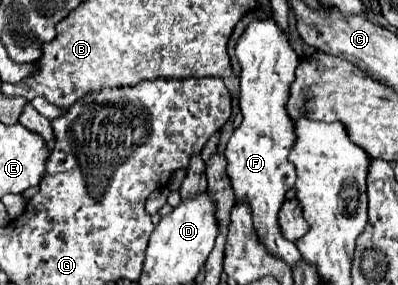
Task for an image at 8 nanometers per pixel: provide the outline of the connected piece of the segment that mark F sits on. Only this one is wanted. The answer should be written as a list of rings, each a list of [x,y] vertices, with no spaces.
[[[273,17],[251,21],[235,43],[235,55],[241,65],[239,109],[243,113],[243,123],[233,131],[225,147],[227,175],[235,191],[235,201],[247,201],[251,207],[259,241],[267,251],[271,251],[271,255],[283,259],[289,267],[295,267],[303,257],[295,243],[283,237],[277,215],[285,201],[285,193],[293,189],[297,179],[293,165],[289,165],[289,149],[293,149],[293,141],[297,137],[293,135],[293,121],[289,121],[285,103],[289,97],[289,85],[295,79],[299,55]]]

